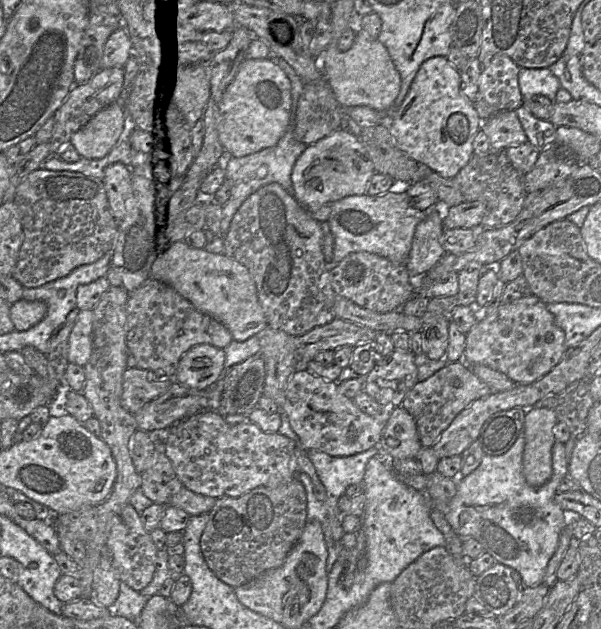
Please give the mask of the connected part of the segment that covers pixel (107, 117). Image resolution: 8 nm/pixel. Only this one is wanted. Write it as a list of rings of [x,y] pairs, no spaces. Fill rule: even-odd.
[[[113,103],[97,112],[81,129],[71,135],[71,144],[81,158],[104,157],[123,129],[123,109]]]

